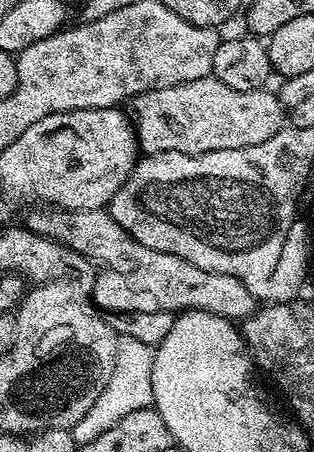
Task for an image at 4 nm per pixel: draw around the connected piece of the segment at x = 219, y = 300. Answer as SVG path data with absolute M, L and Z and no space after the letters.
M47 206L28 212L31 213L25 224L32 232L77 250L77 254L102 269L93 280L93 293L96 296L93 304L104 313L144 312L144 317L149 318L158 312L180 314L195 309L209 311L229 321L242 322L254 315L257 309L255 296L249 294L249 290L245 290L245 286L241 286L233 274L201 270L201 266L193 266L193 262L185 262L185 258L161 254L161 250L149 250L149 246L141 246L141 242L117 226L110 211L94 208L68 212Z

